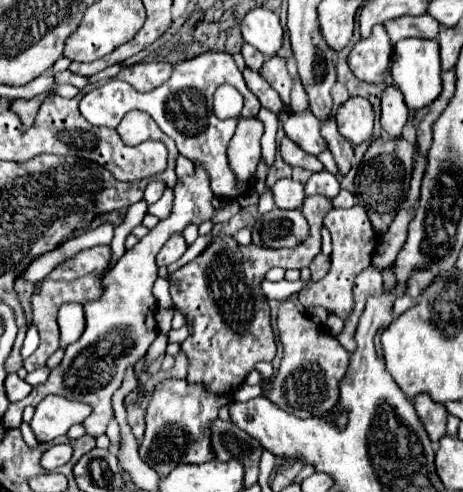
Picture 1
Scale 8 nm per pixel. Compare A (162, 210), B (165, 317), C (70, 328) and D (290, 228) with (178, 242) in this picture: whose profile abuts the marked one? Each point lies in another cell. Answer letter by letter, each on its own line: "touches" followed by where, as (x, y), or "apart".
A: apart
B: apart
C: apart
D: apart

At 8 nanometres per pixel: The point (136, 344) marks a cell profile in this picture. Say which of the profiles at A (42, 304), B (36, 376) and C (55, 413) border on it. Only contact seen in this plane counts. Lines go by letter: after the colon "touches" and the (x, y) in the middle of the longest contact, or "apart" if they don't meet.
A: touches (102, 290)
B: touches (45, 381)
C: touches (70, 399)

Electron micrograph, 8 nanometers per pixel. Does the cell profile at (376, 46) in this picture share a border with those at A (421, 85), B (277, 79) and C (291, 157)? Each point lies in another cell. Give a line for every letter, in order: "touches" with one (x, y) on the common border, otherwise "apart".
A: touches (391, 60)
B: apart
C: apart

